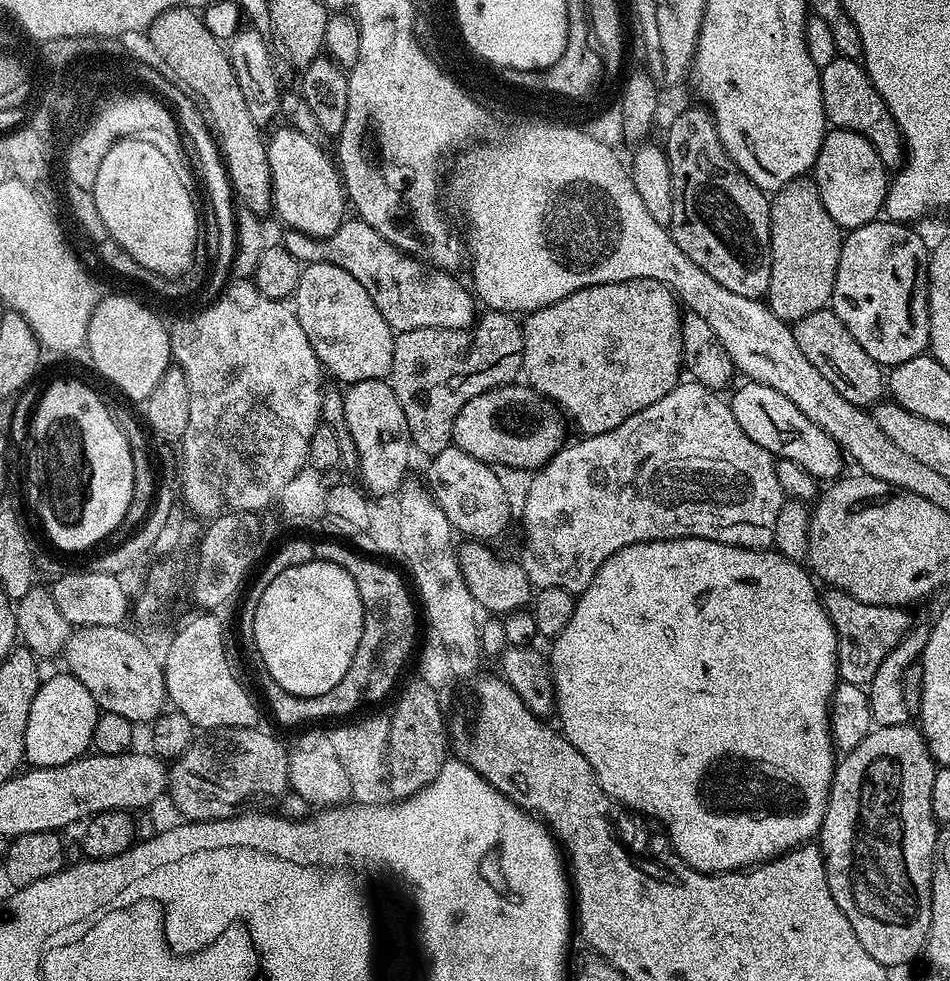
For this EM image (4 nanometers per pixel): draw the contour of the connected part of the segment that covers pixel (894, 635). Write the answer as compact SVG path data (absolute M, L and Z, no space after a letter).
M829 587L823 593L824 609L836 631L836 671L845 684L866 686L874 678L882 658L905 636L910 627L908 612L903 608L874 606L858 602L850 594Z

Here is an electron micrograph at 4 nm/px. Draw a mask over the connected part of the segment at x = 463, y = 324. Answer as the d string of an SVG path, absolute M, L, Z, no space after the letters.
M345 218L338 230L326 237L311 236L297 228L288 228L285 233L282 246L302 266L329 264L346 270L346 274L354 274L354 278L362 282L366 294L374 298L374 306L382 310L382 318L386 318L393 333L419 328L471 329L477 319L477 301L467 287L464 289L455 280L455 275L443 270L429 270L416 257L386 242L386 238L364 220Z

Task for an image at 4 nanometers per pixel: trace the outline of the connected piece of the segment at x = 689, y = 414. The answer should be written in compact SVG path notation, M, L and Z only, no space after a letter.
M677 382L674 390L666 394L666 398L658 398L654 406L646 406L646 410L638 410L622 426L614 426L614 430L606 430L606 434L584 436L577 444L565 443L551 456L542 467L535 469L532 481L528 484L528 493L524 496L524 553L518 556L518 562L526 570L526 578L530 578L533 589L561 587L573 594L587 590L594 574L618 550L631 544L647 540L677 540L693 536L706 538L723 544L733 544L739 548L759 548L768 550L773 547L774 522L778 522L778 510L784 505L785 495L782 486L778 486L776 460L754 438L746 435L746 430L738 426L738 418L734 418L731 403L724 400L705 384L695 382Z

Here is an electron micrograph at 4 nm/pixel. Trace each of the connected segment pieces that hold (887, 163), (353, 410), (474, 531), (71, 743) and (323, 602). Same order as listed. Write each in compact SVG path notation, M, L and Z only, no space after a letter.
M837 55L830 66L820 69L820 85L822 86L822 106L825 121L832 128L845 128L851 132L860 132L878 150L878 158L882 158L884 167L889 170L899 169L906 155L904 139L900 137L898 126L874 82L870 82L868 72L859 60L848 60Z
M383 379L347 385L344 405L350 438L354 438L354 446L358 446L358 476L364 479L363 487L373 497L399 493L401 484L409 475L408 455L413 455L414 449L406 426L406 414L402 414L402 406L398 406L398 398L394 398L391 383Z
M455 446L431 457L429 464L432 465L428 468L426 487L461 537L464 535L464 538L476 542L492 542L495 536L503 534L512 512L508 509L508 492L500 481L501 473L493 465L482 462Z
M71 674L52 676L41 683L30 706L30 722L26 722L24 758L34 768L57 768L78 760L92 748L92 735L98 709L90 690Z
M315 558L302 566L290 566L290 570L282 570L266 590L259 592L255 601L256 609L250 625L252 640L264 663L263 671L274 678L282 690L295 696L321 696L334 690L334 686L346 678L346 670L350 670L354 650L358 650L362 638L364 614L355 580L342 566Z

